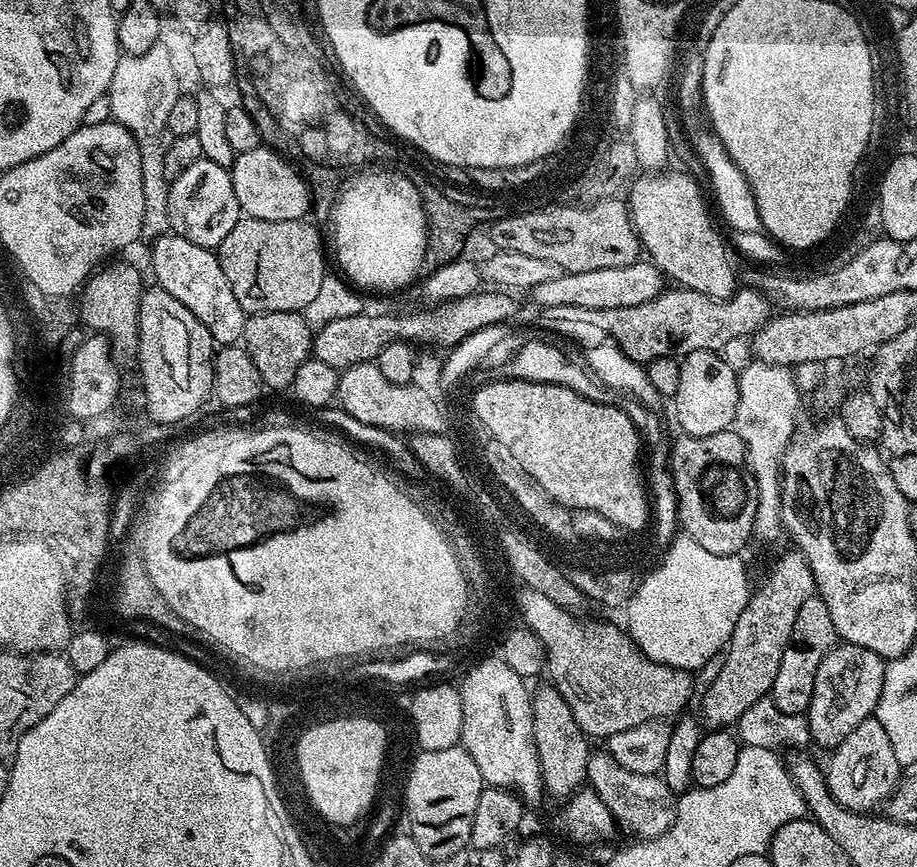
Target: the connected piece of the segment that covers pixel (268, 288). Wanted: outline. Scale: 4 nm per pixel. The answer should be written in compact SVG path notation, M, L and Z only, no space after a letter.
M242 218L226 234L221 242L218 255L222 274L226 274L226 282L230 282L230 290L234 290L234 298L238 298L238 306L246 314L258 312L299 312L303 313L310 302L318 296L326 275L324 269L324 244L320 241L320 232L314 225L303 220L253 220Z

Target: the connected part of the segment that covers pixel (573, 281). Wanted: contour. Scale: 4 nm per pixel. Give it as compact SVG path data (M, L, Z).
M636 260L628 267L614 267L609 270L584 272L561 272L558 278L550 278L550 282L538 282L530 290L534 303L541 309L550 307L578 307L591 312L606 309L618 309L620 306L636 306L655 299L663 293L663 273L651 261Z

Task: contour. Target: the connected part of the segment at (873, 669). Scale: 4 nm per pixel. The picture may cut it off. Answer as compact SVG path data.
M837 643L835 648L822 658L814 680L814 694L806 713L811 743L820 748L835 750L867 716L875 713L882 694L886 661L883 656L866 646Z

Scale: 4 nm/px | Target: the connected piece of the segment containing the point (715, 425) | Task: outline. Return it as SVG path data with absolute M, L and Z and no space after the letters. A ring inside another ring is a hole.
M692 352L680 360L678 390L674 397L679 431L686 436L709 436L733 427L740 401L740 377L720 352Z

